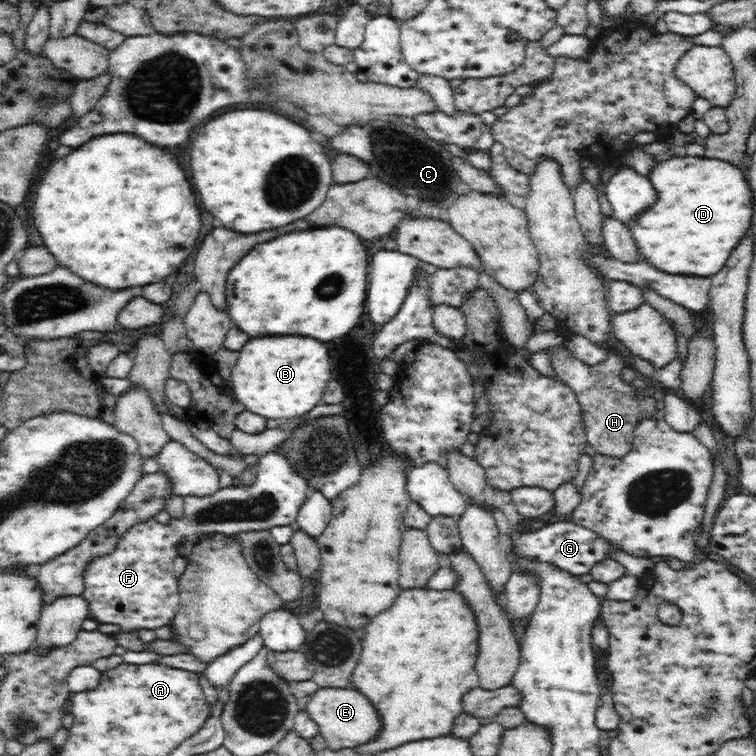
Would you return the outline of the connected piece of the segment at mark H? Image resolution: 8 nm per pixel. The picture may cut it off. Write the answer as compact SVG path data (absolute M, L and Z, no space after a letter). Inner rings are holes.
M556 345L545 350L549 352L555 375L576 393L575 397L581 406L587 442L595 447L597 453L607 457L618 458L629 453L634 442L636 425L642 419L658 416L660 403L638 392L632 384L621 378L622 369L627 365L618 355L610 353L604 362L586 364L578 360L565 346ZM635 394L641 397L634 399Z

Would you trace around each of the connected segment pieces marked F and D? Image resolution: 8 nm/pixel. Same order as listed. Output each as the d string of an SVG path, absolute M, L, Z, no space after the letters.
M276 446L272 452L259 458L256 480L252 485L239 487L235 483L230 487L219 489L212 496L184 496L184 516L172 518L167 524L148 518L140 524L134 524L126 530L124 536L118 538L116 550L112 554L102 554L90 560L83 576L84 586L81 596L90 606L90 615L99 624L116 624L122 632L134 632L140 629L156 630L162 625L170 625L176 617L180 606L178 579L174 576L174 558L178 558L179 544L184 541L198 542L204 535L222 533L235 535L239 532L266 530L273 526L289 525L297 520L297 514L306 499L308 484L303 476L293 469L283 452Z
M681 155L665 162L656 163L648 176L656 187L656 202L636 216L628 227L633 240L650 265L670 274L696 275L709 277L726 266L730 252L750 234L752 225L752 189L747 175L738 166L716 158L698 158Z

